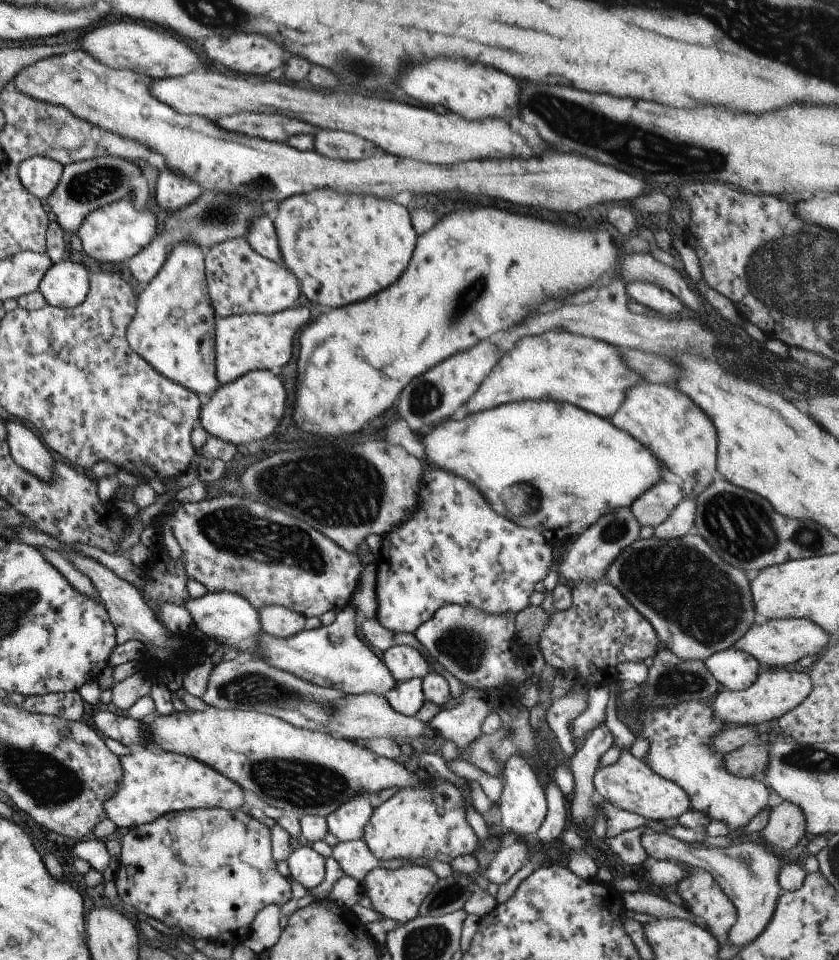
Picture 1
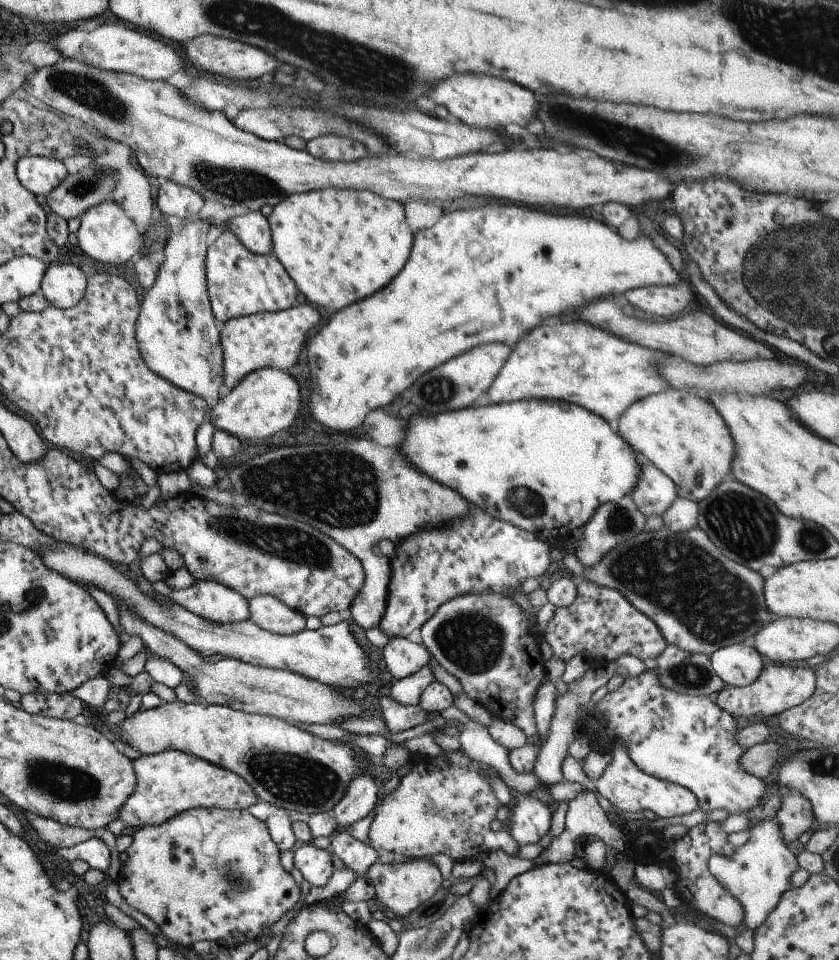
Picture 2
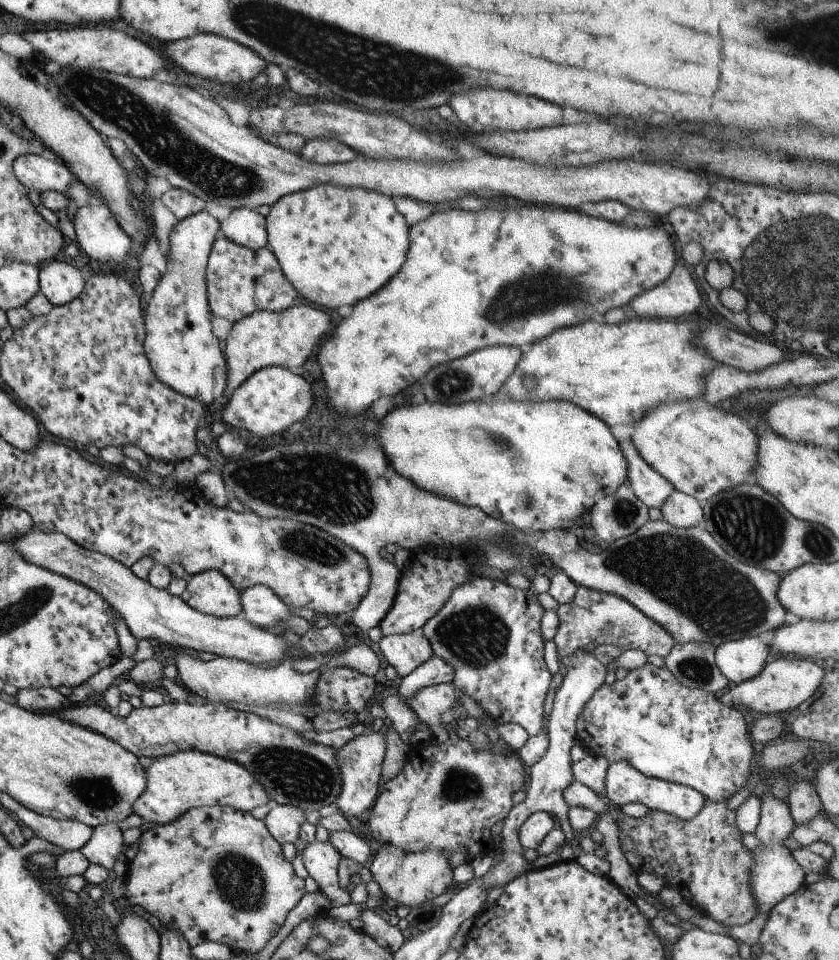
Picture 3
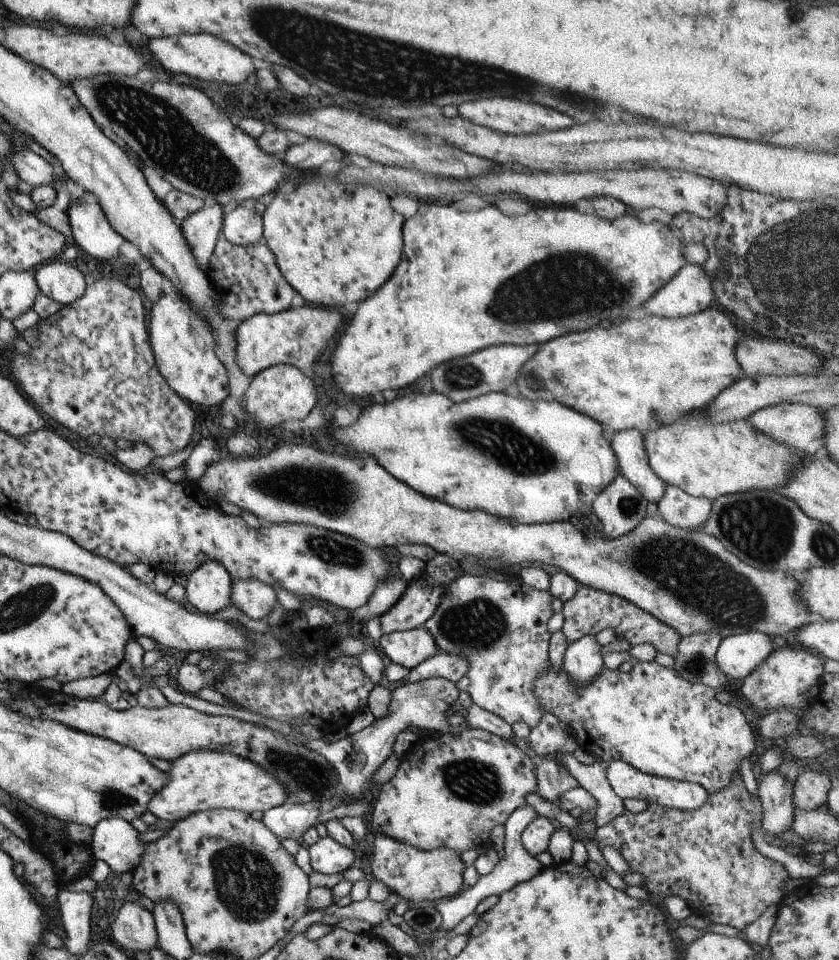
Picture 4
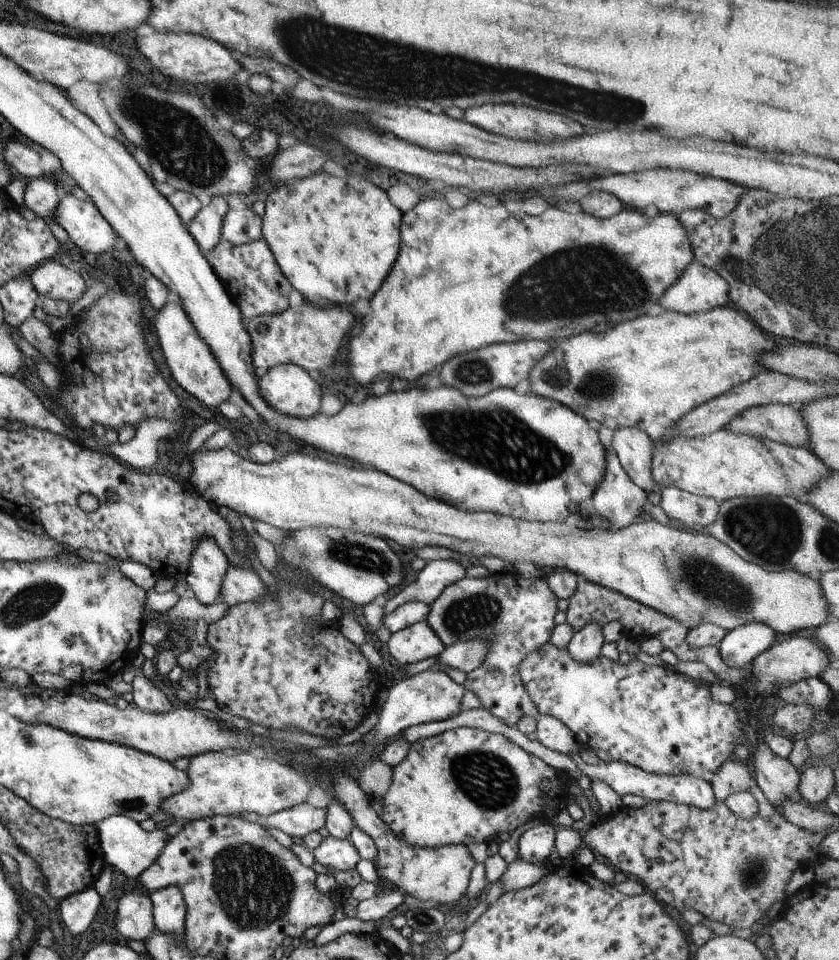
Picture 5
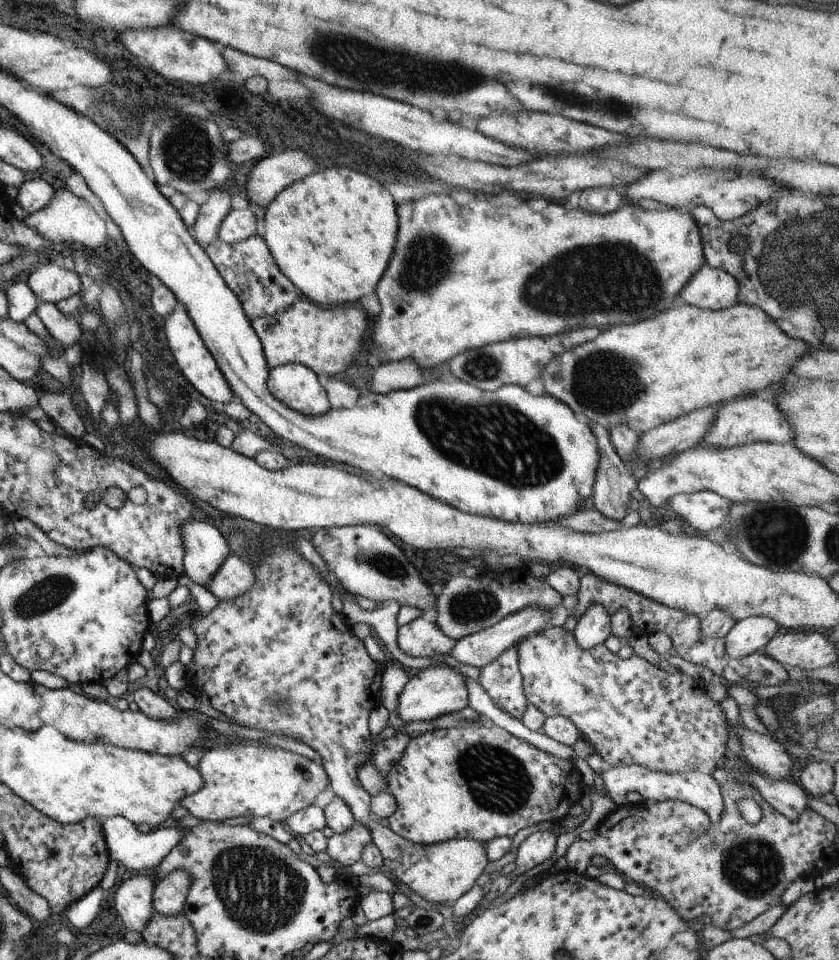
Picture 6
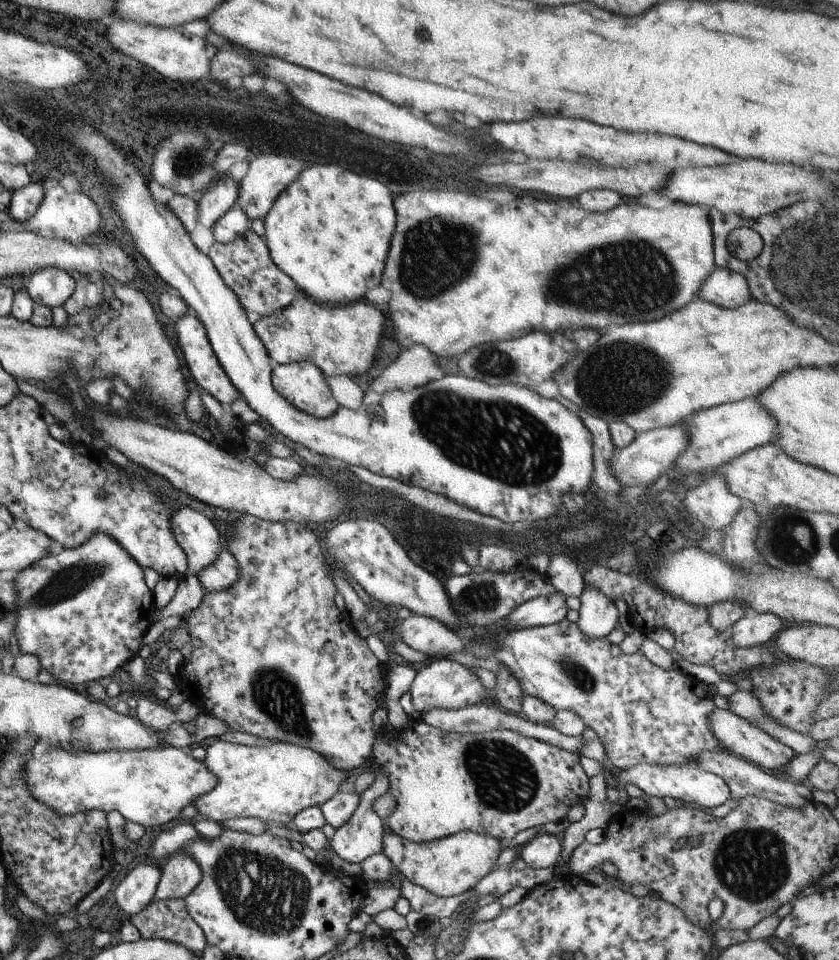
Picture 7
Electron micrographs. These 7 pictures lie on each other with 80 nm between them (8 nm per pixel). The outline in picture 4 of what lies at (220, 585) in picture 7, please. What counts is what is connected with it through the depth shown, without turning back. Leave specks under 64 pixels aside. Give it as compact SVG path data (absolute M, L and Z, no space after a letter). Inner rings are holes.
M231 579L229 599L251 620L264 620L277 601L271 586L256 579Z

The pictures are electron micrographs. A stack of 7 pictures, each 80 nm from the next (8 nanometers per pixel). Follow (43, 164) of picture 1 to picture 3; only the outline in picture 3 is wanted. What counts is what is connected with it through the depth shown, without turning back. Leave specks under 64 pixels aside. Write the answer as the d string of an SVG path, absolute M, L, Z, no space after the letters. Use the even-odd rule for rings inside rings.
M23 154L17 156L13 162L14 176L27 190L33 190L37 194L54 191L69 192L74 177L63 165L42 158L37 154Z

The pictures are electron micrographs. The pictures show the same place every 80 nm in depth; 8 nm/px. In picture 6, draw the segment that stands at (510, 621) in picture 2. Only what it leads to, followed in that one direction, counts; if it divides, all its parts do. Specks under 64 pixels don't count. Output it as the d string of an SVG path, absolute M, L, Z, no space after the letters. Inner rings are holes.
M510 569L504 572L484 572L476 578L467 578L458 573L450 576L435 596L433 610L437 613L435 626L451 640L460 640L467 635L491 628L525 606L553 608L561 605L562 597L549 587L545 578L531 576L527 569ZM514 645L503 650L493 662L481 667L477 681L496 708L516 720L522 718L528 701L523 695Z

